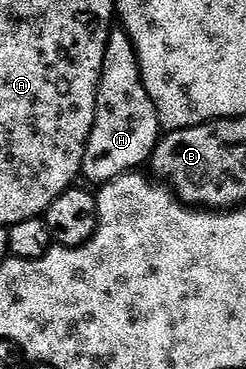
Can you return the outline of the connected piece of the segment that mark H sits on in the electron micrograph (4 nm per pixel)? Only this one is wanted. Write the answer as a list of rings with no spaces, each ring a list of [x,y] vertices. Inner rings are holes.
[[[112,30],[105,45],[105,61],[97,89],[95,124],[85,149],[82,178],[102,185],[122,175],[130,175],[150,160],[161,138],[159,114],[143,84],[139,58],[126,31]]]

